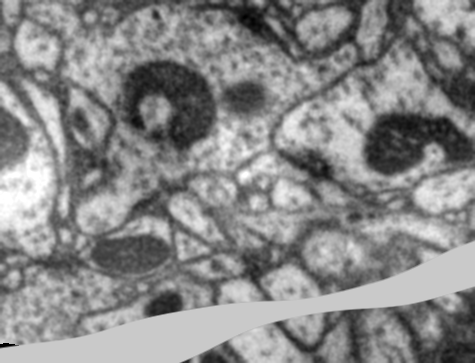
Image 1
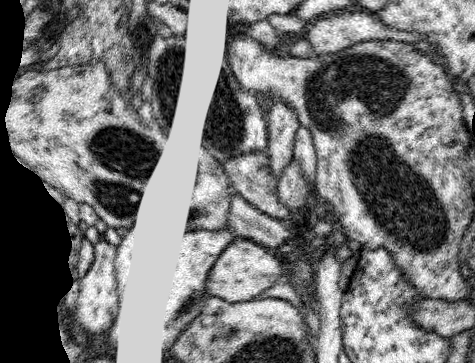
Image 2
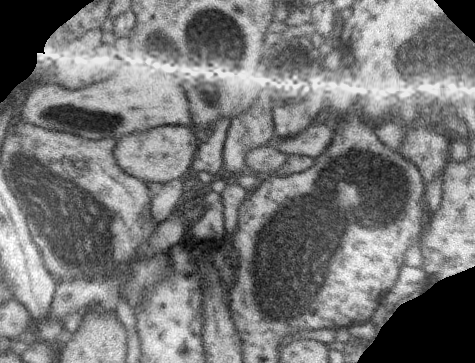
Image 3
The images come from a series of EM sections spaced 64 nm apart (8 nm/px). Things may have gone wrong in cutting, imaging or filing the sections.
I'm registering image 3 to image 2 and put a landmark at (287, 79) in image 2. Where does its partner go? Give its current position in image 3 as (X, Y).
(345, 129)

